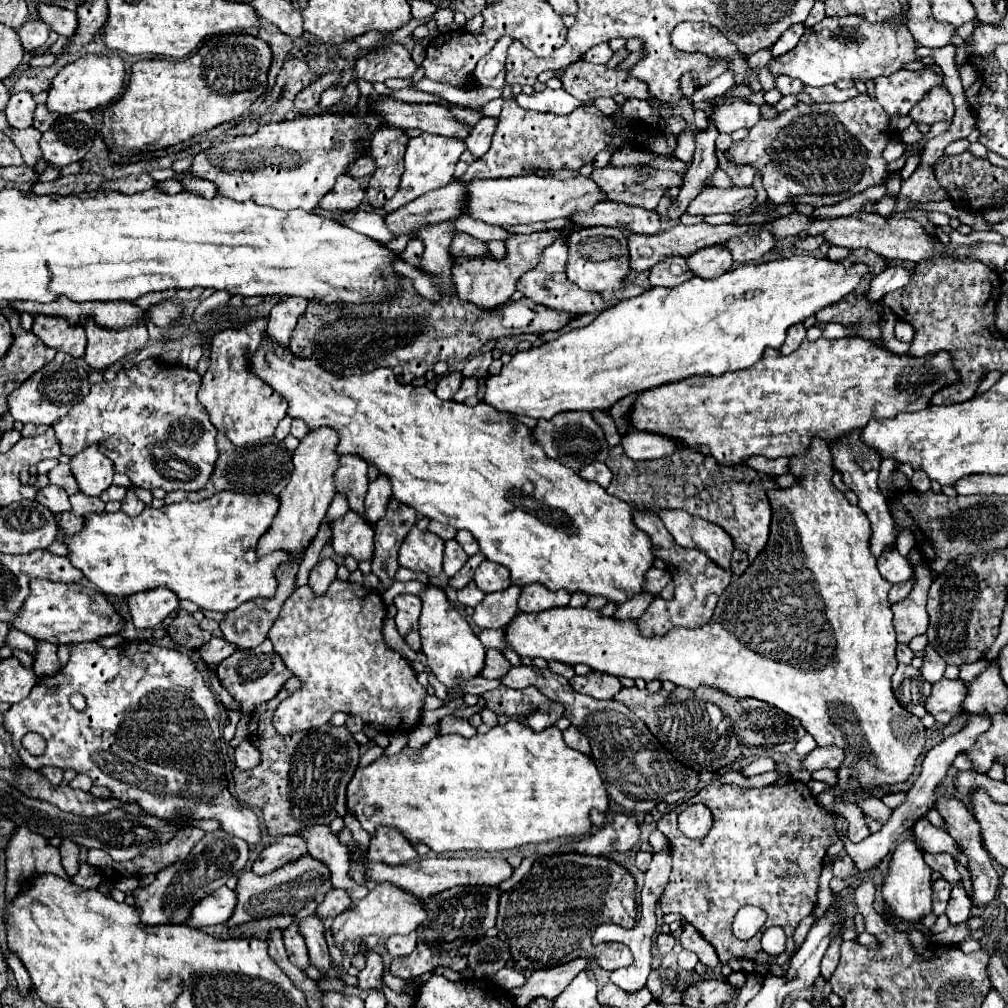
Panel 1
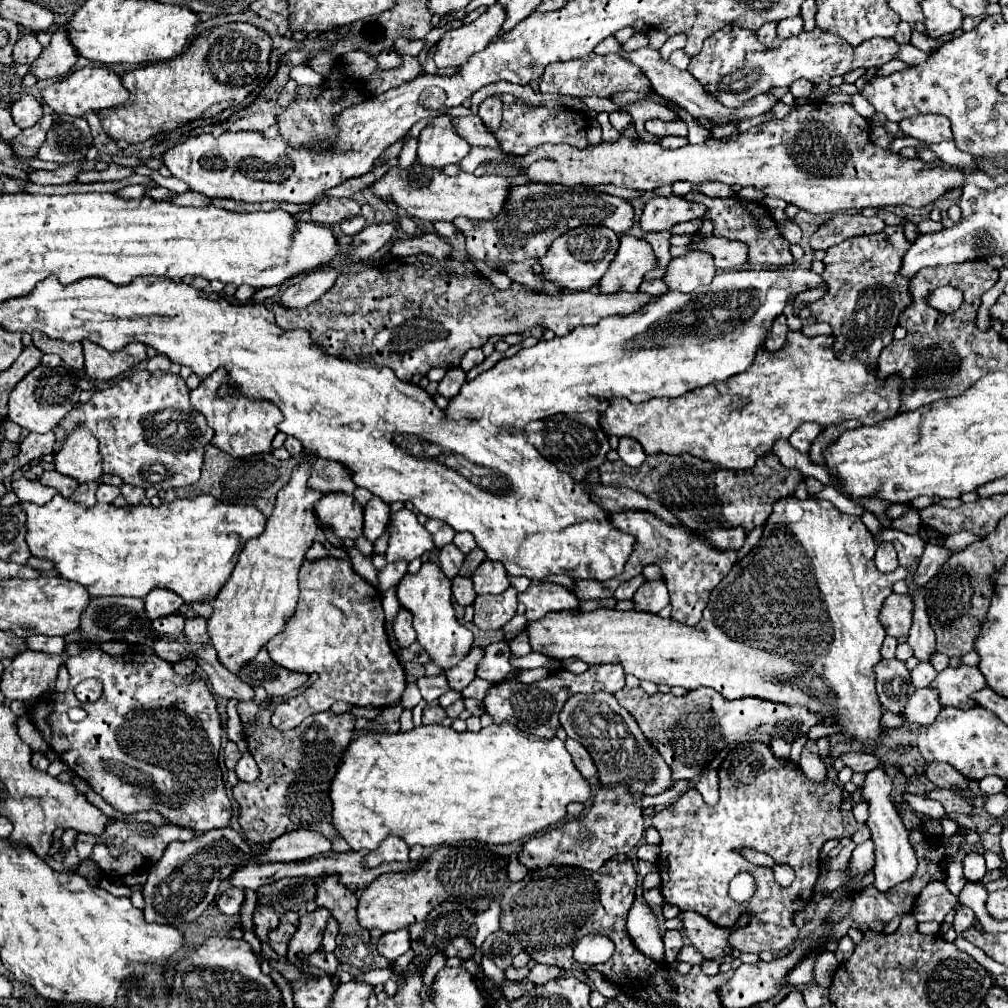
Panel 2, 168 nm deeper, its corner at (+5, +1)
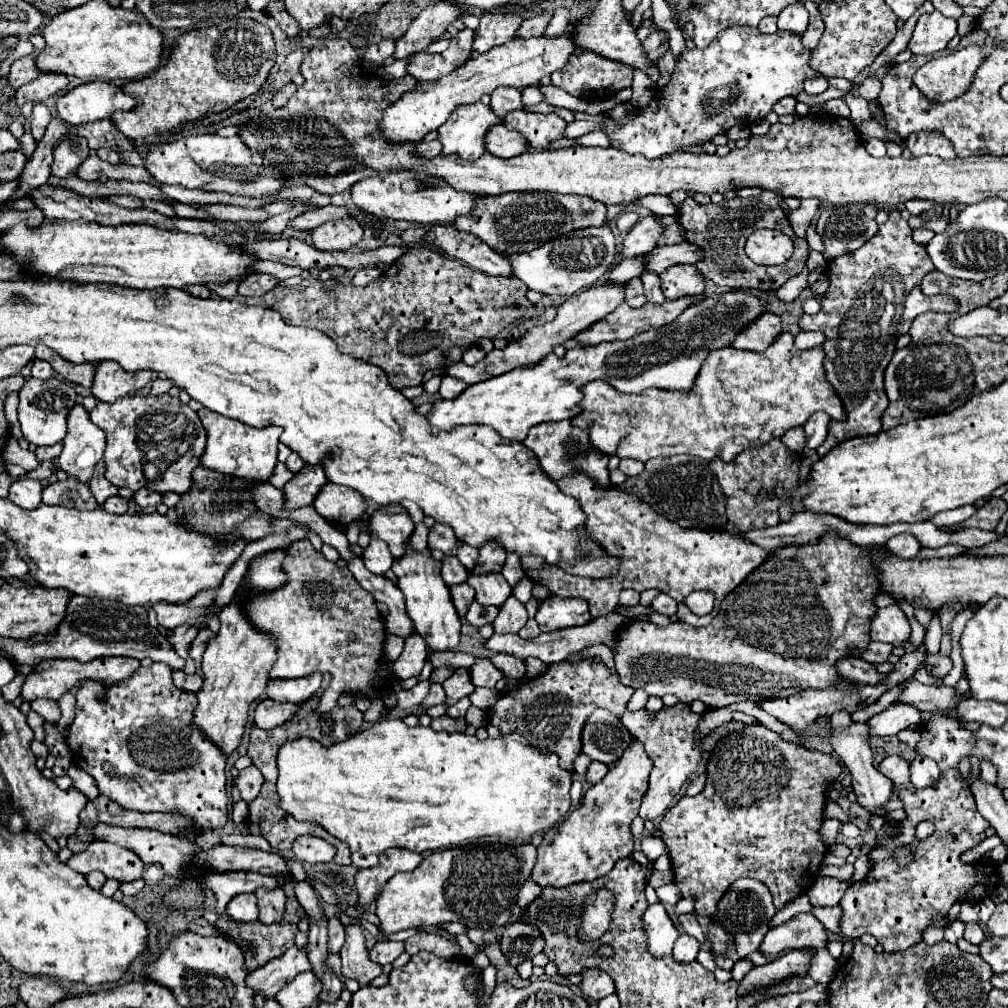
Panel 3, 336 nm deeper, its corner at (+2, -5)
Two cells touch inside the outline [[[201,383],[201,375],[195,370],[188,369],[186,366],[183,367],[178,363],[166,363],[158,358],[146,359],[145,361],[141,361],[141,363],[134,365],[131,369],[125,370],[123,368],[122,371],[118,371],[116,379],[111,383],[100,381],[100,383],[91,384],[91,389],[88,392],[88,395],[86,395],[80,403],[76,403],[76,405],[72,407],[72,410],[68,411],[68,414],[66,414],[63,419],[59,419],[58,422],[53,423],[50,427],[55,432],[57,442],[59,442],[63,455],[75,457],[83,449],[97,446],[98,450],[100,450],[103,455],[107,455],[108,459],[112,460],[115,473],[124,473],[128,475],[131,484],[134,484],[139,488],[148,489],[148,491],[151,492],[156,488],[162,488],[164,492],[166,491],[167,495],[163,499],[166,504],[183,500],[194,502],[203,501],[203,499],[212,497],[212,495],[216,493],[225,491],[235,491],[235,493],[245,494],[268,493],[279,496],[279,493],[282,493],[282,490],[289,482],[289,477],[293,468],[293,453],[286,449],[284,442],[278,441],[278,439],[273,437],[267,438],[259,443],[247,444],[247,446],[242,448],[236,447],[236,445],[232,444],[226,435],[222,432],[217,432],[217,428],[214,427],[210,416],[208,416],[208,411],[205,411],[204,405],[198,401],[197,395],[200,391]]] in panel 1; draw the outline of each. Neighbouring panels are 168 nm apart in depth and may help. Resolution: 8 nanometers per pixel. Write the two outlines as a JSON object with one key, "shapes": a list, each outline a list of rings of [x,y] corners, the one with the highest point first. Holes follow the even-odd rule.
{"shapes":[[[[146,359],[131,369],[118,371],[111,383],[91,384],[88,395],[76,403],[68,414],[50,426],[57,437],[63,455],[75,457],[85,448],[97,446],[112,460],[115,473],[128,475],[131,484],[151,491],[162,488],[165,492],[181,490],[200,491],[208,483],[220,456],[214,427],[208,411],[198,401],[202,377],[186,366],[166,363],[161,359]]],[[[217,432],[216,443],[220,456],[216,461],[215,469],[210,480],[203,489],[195,492],[176,490],[167,492],[163,499],[166,504],[190,500],[203,501],[216,493],[235,491],[235,493],[260,494],[268,493],[279,496],[286,485],[293,468],[293,453],[288,451],[284,442],[276,438],[267,438],[259,443],[247,444],[245,447],[236,447],[222,432]]]]}

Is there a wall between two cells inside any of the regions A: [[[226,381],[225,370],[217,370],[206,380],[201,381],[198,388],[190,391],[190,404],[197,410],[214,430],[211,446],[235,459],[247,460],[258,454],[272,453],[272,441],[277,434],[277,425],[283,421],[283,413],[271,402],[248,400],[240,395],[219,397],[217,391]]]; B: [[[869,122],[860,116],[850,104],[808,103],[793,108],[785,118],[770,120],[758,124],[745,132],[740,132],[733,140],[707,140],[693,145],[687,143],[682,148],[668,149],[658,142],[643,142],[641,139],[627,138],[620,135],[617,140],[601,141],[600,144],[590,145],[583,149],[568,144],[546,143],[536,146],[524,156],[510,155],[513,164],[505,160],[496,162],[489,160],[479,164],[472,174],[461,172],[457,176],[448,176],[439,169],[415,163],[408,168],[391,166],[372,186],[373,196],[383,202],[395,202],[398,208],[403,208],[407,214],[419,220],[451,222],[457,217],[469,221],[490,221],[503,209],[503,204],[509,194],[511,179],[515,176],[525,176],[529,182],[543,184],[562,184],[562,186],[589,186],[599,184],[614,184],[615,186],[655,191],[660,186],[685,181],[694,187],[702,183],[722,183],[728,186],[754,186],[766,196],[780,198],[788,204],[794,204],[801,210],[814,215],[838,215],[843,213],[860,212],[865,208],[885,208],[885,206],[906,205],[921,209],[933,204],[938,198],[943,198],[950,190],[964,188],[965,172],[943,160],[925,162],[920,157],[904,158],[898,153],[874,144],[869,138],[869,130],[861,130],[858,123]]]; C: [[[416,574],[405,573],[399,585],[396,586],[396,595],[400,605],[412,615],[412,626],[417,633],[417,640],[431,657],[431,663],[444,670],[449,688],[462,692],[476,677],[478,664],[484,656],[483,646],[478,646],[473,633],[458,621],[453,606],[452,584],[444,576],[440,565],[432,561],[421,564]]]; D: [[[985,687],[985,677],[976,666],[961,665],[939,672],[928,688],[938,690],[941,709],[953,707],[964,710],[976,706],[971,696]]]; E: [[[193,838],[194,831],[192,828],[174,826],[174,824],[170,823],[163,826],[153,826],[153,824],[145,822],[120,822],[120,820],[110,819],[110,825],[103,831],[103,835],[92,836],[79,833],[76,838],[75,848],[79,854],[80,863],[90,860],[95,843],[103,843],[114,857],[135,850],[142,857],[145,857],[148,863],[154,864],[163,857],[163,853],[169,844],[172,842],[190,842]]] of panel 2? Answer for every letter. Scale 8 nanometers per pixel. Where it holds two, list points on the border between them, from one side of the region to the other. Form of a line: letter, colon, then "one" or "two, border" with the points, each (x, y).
A: one
B: two, border (473, 173), (478, 176), (493, 174), (507, 179)
C: two, border (475, 642), (457, 665), (444, 671)
D: one
E: one

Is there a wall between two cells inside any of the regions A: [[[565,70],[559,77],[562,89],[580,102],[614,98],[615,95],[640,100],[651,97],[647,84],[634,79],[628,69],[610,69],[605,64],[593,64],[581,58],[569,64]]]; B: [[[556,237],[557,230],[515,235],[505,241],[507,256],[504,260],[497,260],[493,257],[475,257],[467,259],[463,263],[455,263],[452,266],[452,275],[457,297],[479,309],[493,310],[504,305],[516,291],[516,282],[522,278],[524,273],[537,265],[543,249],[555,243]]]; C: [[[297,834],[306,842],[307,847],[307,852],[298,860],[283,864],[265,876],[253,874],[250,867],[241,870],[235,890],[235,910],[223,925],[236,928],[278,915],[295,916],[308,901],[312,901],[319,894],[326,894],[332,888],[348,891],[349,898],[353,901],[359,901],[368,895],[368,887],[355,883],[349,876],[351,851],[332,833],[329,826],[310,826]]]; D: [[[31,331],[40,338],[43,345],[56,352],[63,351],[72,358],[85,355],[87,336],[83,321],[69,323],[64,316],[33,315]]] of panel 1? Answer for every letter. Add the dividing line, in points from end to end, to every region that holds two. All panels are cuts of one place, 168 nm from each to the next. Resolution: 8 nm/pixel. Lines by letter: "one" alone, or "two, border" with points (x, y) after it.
A: one
B: one
C: two, border (306, 852), (318, 858), (327, 867), (329, 880), (333, 887)
D: one

